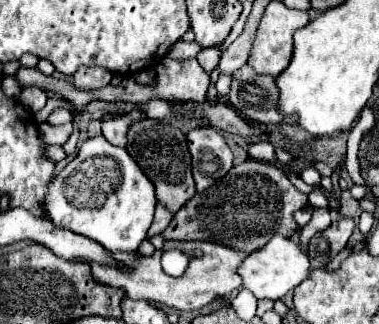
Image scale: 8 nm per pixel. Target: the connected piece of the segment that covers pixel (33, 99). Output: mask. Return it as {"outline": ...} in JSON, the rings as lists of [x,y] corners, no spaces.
{"outline":[[[25,87],[25,91],[21,93],[21,103],[31,111],[31,113],[37,113],[45,107],[47,103],[47,93],[39,87]]]}

